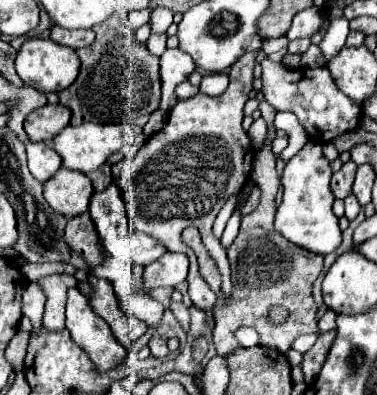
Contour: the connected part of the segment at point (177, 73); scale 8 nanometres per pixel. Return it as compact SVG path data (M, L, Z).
M168 48L160 56L160 78L162 78L162 95L159 109L168 114L177 104L178 98L174 94L174 88L188 80L188 76L194 72L194 62L188 54L184 54L178 48Z

